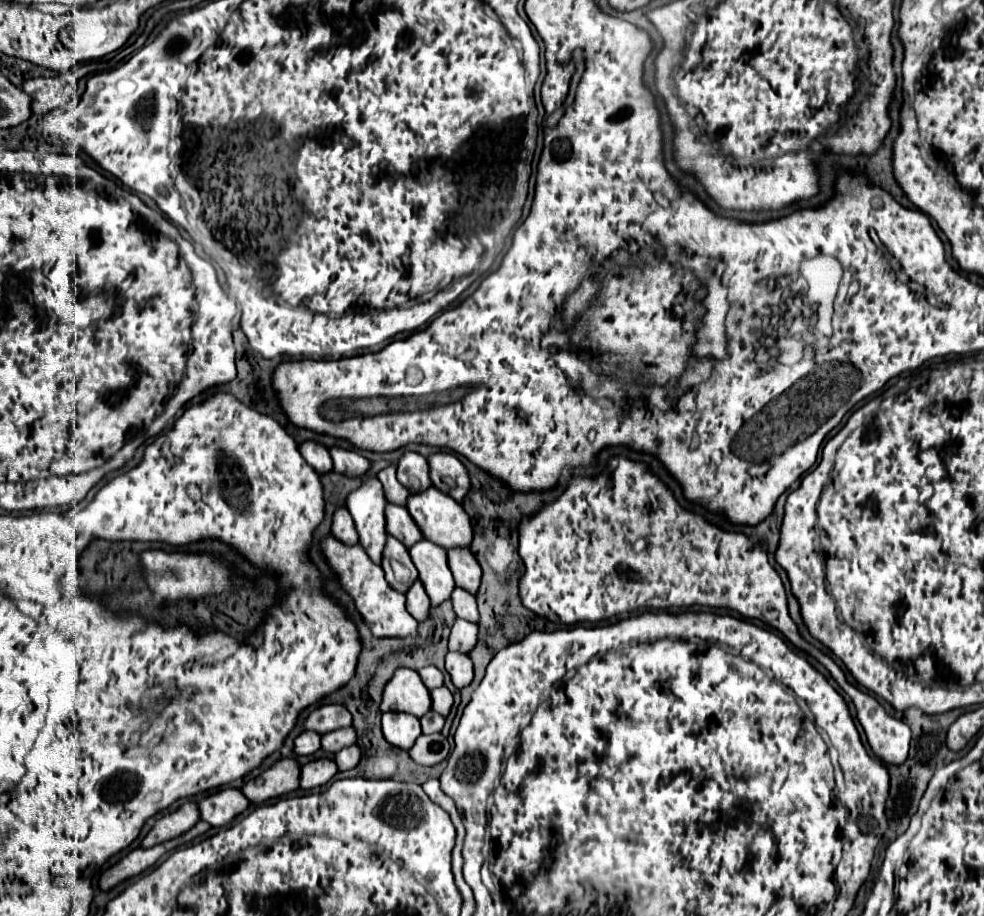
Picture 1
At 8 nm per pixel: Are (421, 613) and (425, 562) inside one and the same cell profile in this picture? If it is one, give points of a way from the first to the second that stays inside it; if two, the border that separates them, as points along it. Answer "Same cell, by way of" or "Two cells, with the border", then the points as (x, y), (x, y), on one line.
Two cells, with the border (419, 580), (422, 582), (422, 585), (424, 586), (424, 589), (426, 590), (428, 597), (430, 598), (431, 607)

